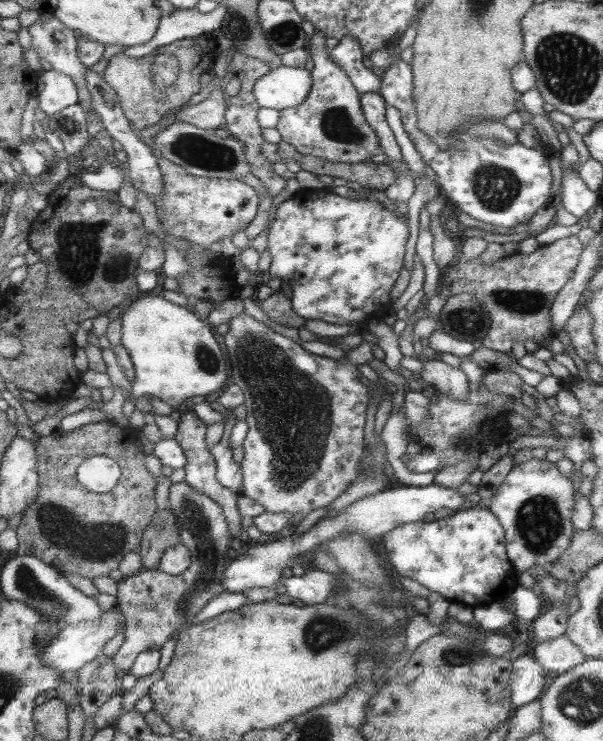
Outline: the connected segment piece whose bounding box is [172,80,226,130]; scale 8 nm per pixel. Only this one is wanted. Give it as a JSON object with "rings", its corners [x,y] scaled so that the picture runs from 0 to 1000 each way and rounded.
{"rings":[[[365,108],[352,120],[353,123],[337,136],[303,147],[289,147],[285,155],[290,162],[310,165],[337,175],[370,171],[375,143]]]}

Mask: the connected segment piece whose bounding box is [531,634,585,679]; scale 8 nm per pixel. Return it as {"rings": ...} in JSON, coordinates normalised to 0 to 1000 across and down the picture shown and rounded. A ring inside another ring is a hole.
{"rings":[[[935,856],[917,864],[891,869],[881,885],[900,901],[910,916],[940,908],[940,904],[957,899],[970,888]]]}

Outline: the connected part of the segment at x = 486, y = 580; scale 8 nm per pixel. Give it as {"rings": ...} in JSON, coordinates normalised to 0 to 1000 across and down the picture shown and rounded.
{"rings":[[[786,680],[756,687],[745,698],[713,704],[692,703],[667,707],[643,715],[632,723],[632,740],[655,779],[665,777],[688,783],[698,791],[725,799],[738,810],[776,815],[779,819],[801,816],[844,804],[857,789],[849,777],[849,764],[837,745],[836,715],[823,696],[809,687]]]}

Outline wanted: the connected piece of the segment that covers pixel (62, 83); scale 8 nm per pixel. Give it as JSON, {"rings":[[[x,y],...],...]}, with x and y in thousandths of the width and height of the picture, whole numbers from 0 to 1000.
{"rings":[[[88,93],[66,94],[61,103],[71,112],[71,121],[61,128],[61,144],[76,154],[78,159],[128,139],[128,117],[118,105]]]}

